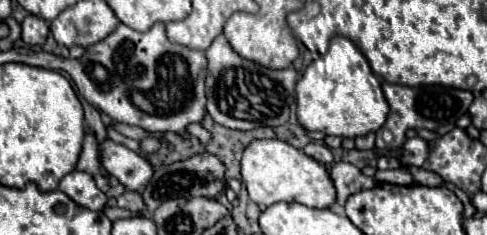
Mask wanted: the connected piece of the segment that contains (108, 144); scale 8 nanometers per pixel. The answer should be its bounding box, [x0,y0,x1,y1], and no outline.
[101,139,153,193]

